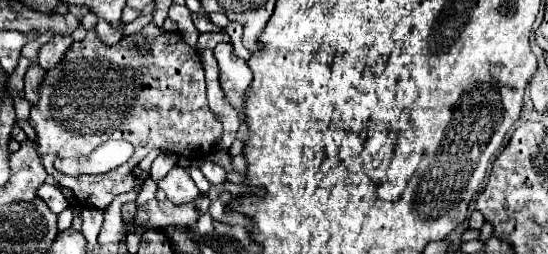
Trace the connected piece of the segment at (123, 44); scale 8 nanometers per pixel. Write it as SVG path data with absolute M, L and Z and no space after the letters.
M154 22L144 26L142 36L150 42L146 54L134 50L132 36L106 46L98 40L96 30L90 30L82 42L74 42L66 56L46 72L38 88L40 98L36 110L34 104L30 110L28 120L36 130L36 152L42 156L50 176L54 176L52 162L56 158L90 154L110 138L128 140L134 146L132 158L106 174L72 178L58 176L56 172L56 182L70 188L76 200L88 208L106 210L114 196L130 192L134 186L130 170L152 148L174 152L188 160L200 160L212 154L216 140L222 136L222 126L206 100L204 68L198 52L178 32L166 32Z

